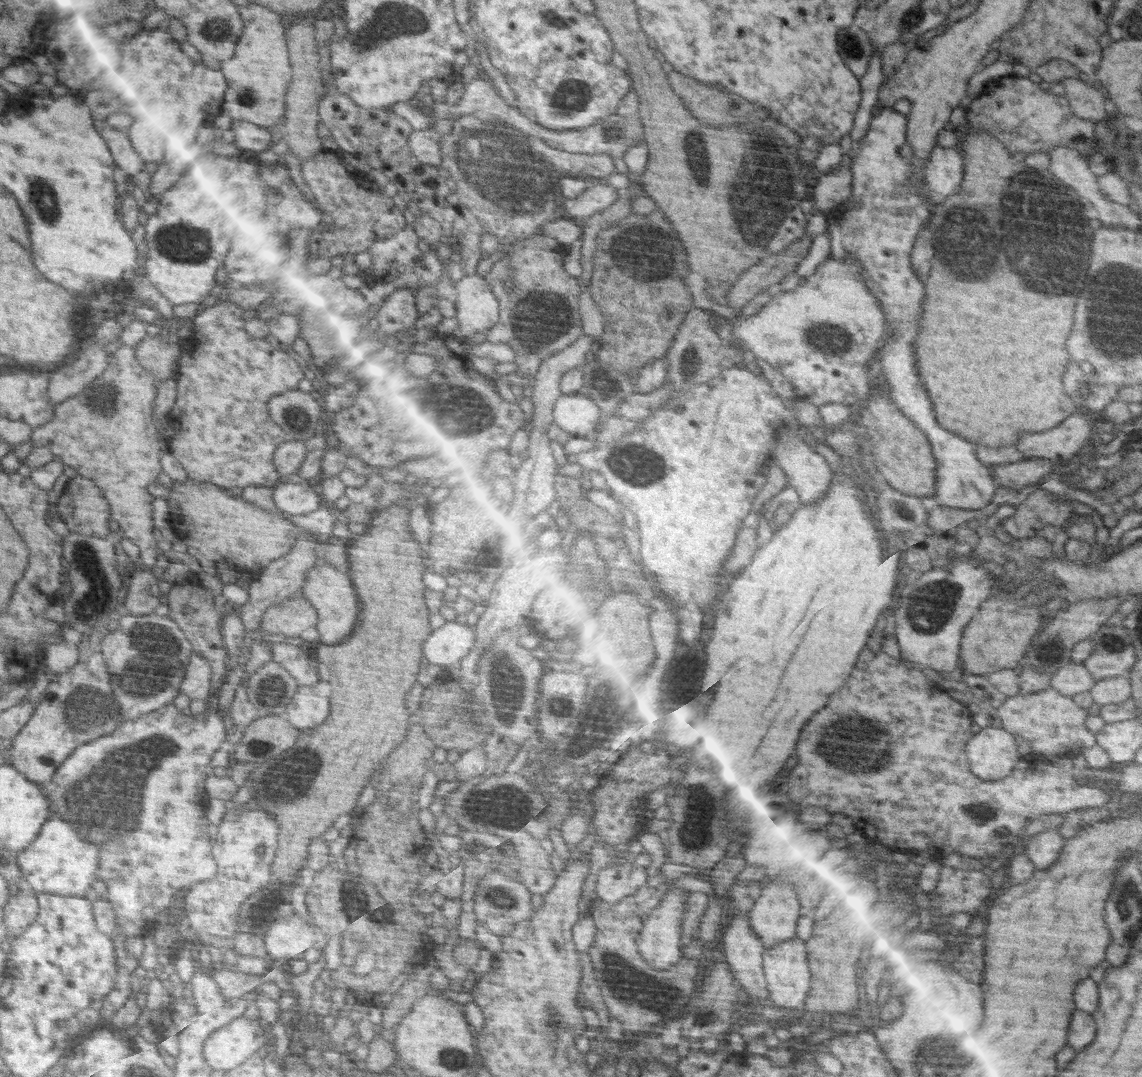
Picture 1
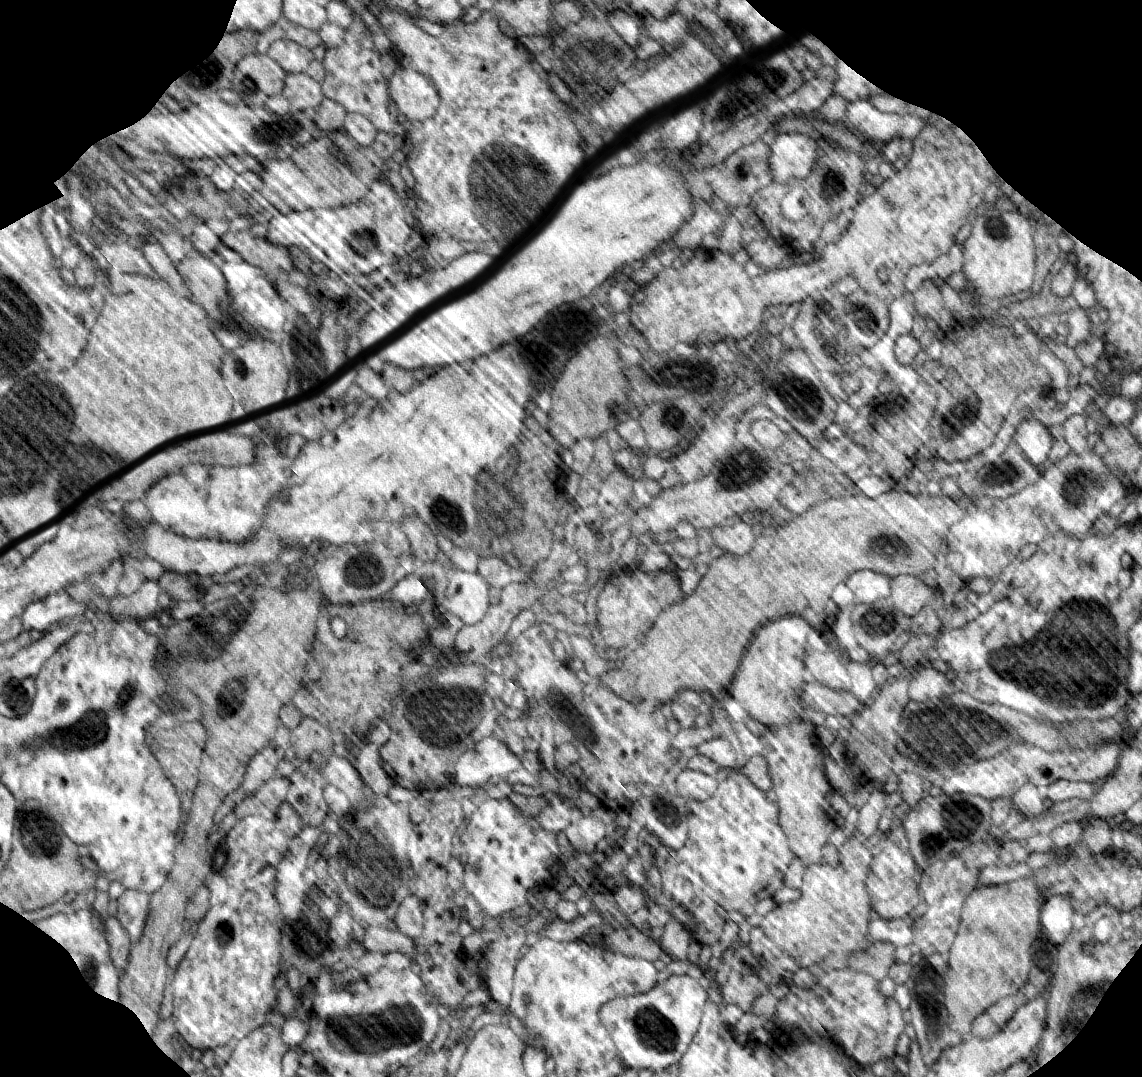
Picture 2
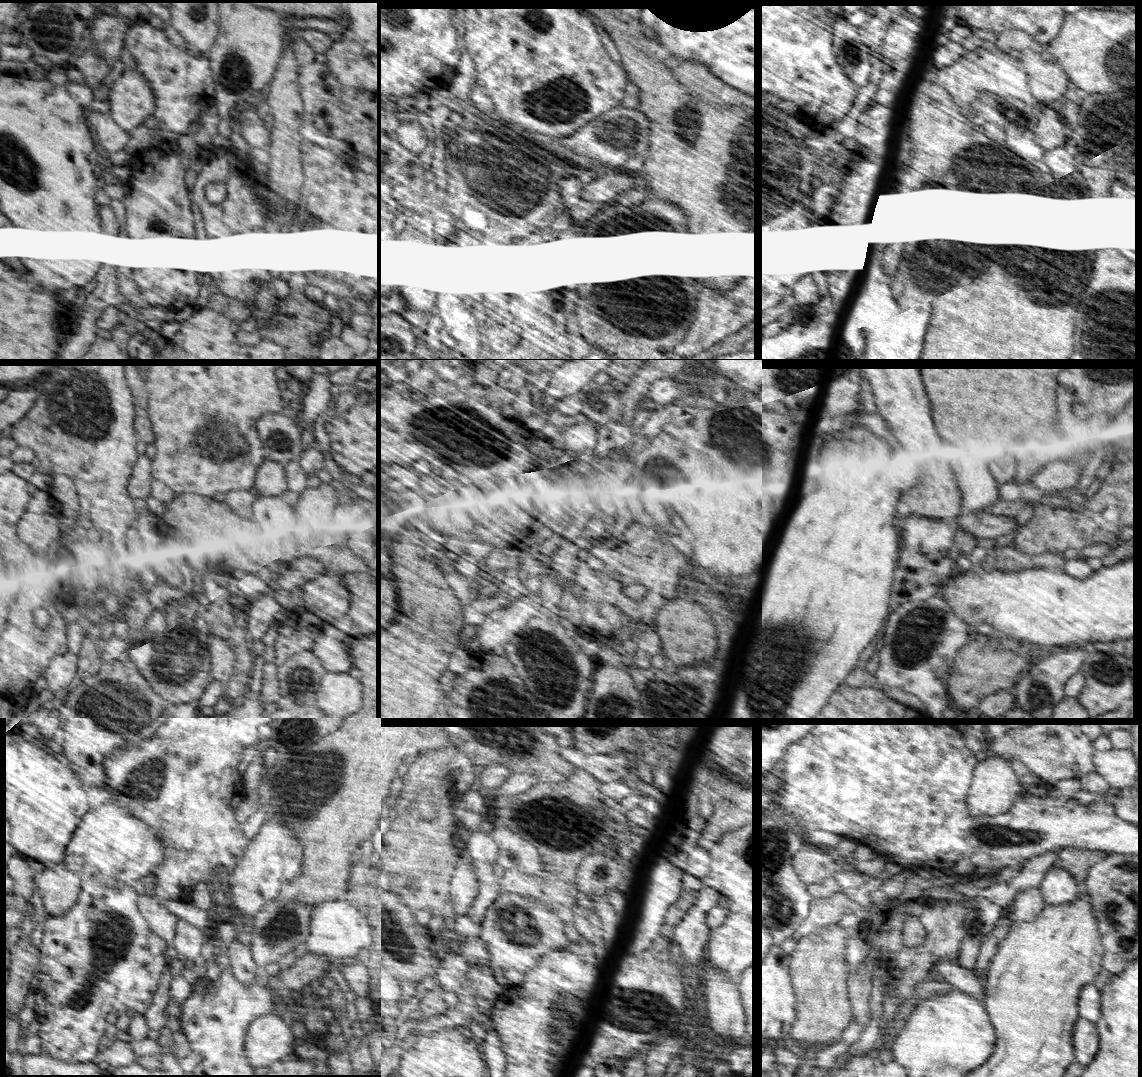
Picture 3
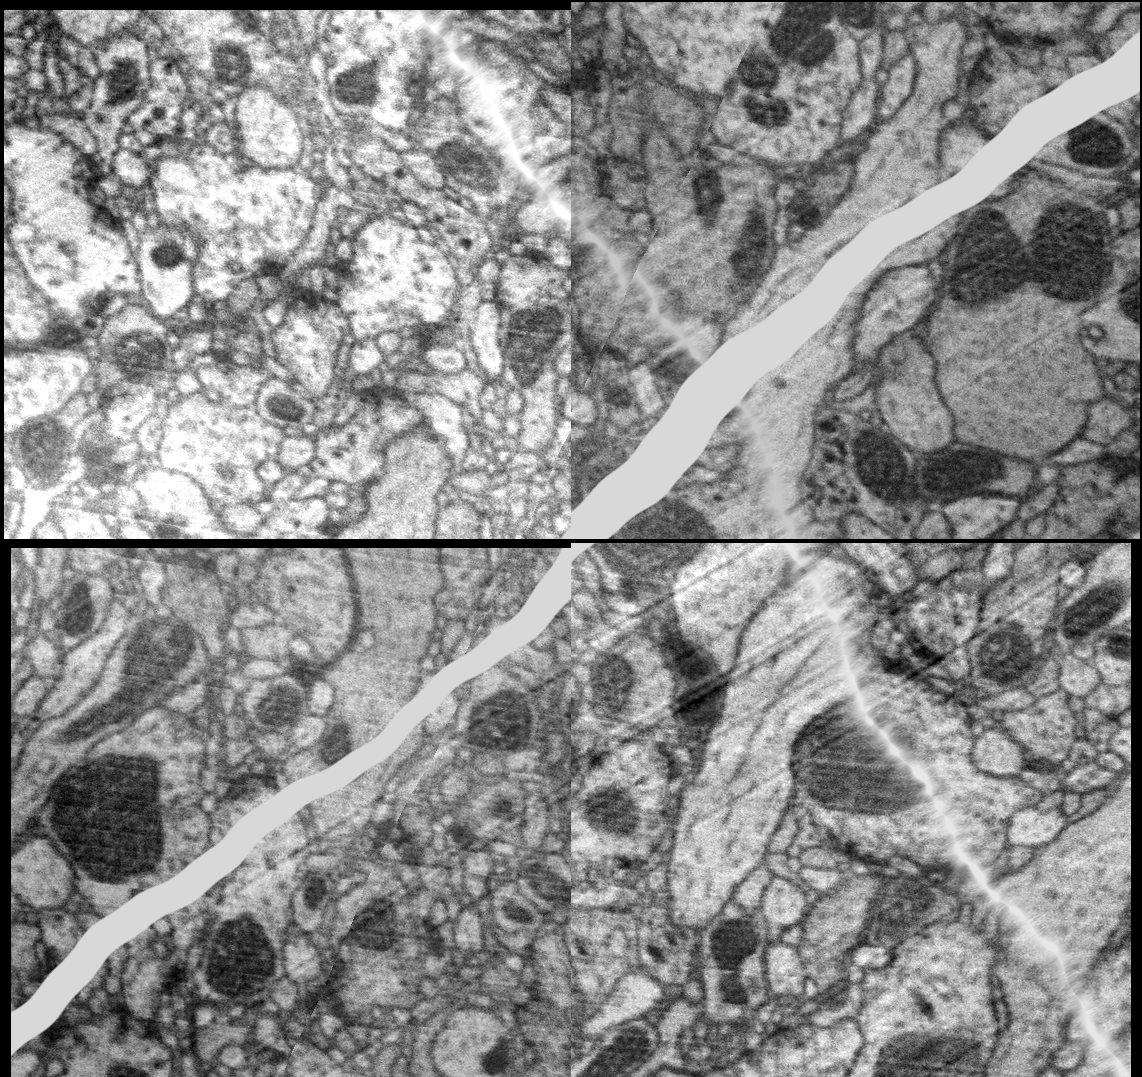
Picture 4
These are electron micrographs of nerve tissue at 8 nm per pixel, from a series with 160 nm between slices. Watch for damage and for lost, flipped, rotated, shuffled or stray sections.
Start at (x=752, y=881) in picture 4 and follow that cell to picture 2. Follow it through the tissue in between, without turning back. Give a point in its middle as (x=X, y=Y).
(x=682, y=130)

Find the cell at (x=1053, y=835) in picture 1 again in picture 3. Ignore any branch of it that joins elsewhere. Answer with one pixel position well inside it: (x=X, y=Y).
(x=1060, y=888)

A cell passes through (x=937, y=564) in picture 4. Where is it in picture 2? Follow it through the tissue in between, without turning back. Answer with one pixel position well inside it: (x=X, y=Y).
(x=265, y=254)

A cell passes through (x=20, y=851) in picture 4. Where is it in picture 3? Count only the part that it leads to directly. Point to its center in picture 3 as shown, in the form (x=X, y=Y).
(x=112, y=848)

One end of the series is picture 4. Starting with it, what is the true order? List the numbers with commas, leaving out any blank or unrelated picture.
4, 2, 1, 3

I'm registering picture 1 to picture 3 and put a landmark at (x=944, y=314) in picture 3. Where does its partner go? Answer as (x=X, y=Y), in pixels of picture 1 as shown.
(x=949, y=301)

